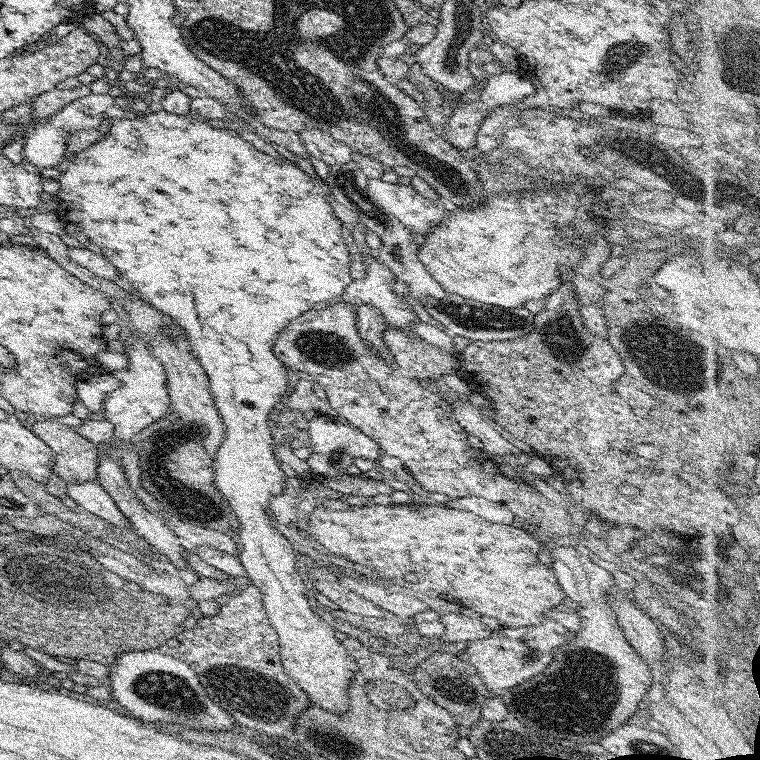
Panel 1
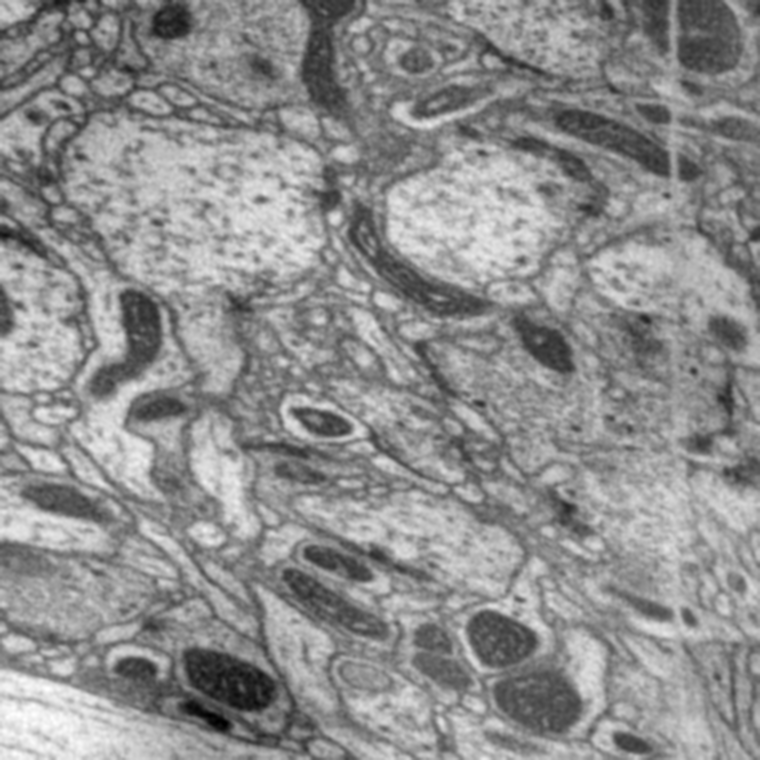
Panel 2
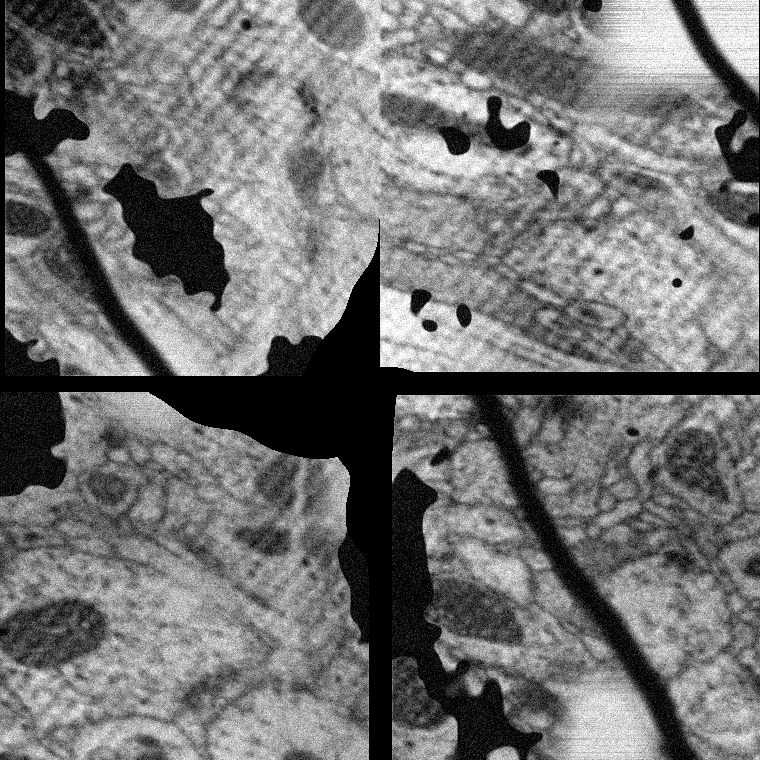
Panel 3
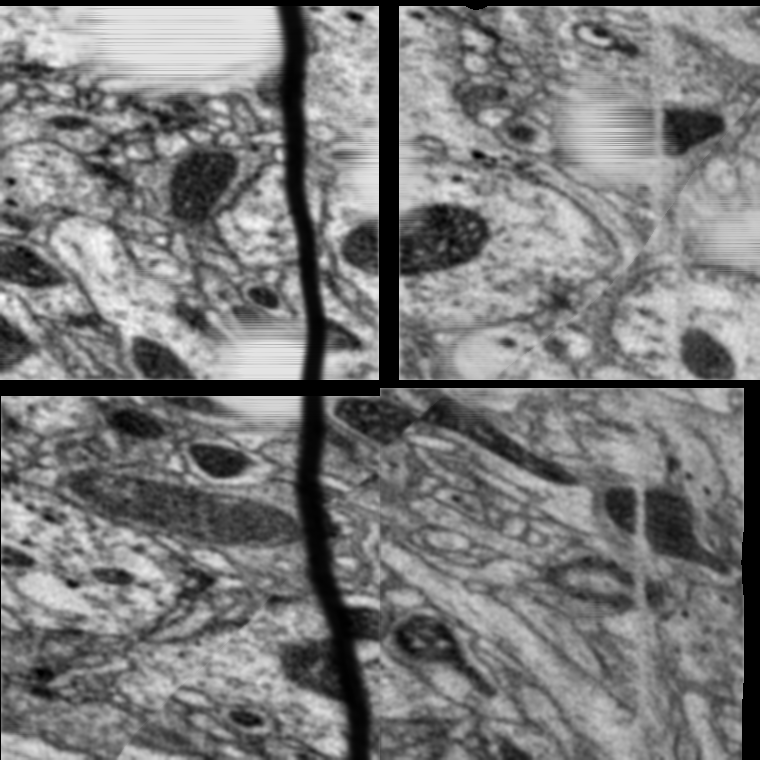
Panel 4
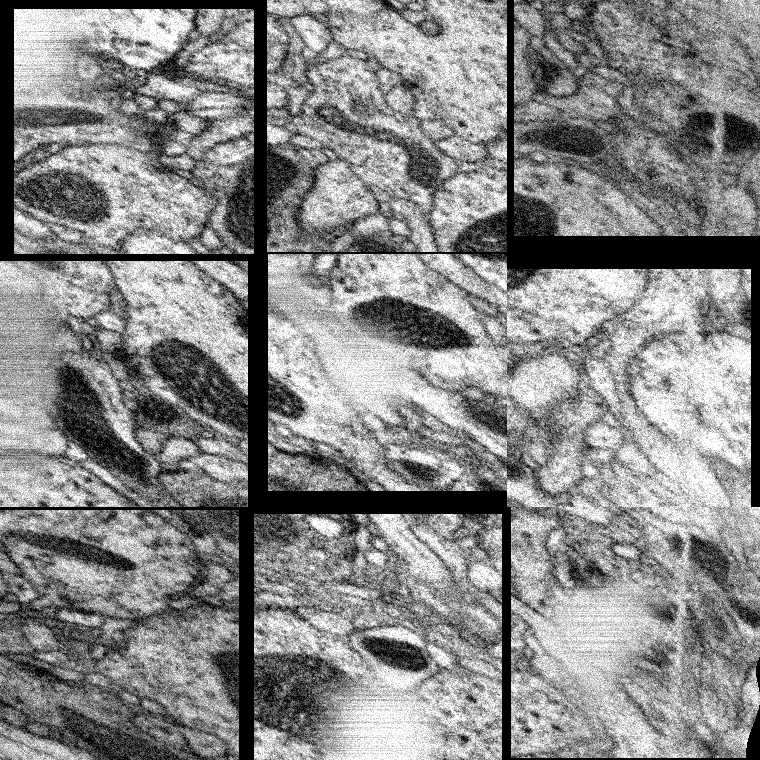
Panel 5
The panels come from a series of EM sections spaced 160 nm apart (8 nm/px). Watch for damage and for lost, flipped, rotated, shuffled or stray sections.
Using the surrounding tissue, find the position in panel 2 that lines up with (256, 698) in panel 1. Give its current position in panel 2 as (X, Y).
(223, 679)

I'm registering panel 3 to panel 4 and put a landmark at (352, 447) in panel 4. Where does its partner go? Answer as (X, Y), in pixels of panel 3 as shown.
(19, 45)

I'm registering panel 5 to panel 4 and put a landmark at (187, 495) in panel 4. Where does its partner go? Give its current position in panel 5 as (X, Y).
(203, 489)

